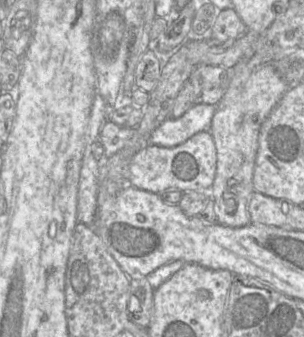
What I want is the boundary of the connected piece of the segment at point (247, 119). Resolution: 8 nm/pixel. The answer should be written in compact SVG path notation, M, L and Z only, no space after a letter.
M265 64L254 70L240 87L228 86L216 105L210 134L217 151L217 170L210 194L217 208L217 223L228 227L251 223L248 203L254 192L252 180L260 127L288 88L274 64Z

